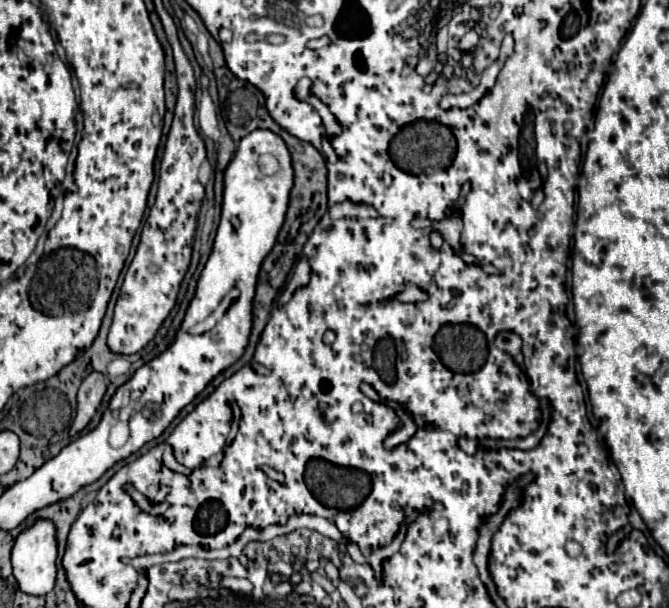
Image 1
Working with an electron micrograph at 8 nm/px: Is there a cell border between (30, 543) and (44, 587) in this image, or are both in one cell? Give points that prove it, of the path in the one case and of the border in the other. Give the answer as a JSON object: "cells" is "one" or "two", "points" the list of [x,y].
{"cells":"one","points":[[40,581]]}

